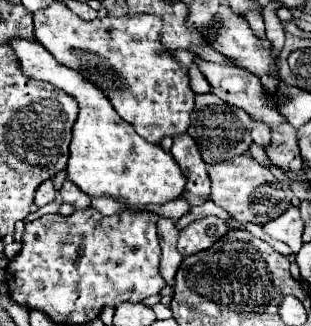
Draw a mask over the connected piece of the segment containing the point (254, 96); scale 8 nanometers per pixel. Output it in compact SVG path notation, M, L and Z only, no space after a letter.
M194 58L194 64L208 80L212 92L226 104L246 110L254 120L262 120L268 126L286 122L278 108L266 104L266 94L254 74L238 66L222 66L202 58Z

